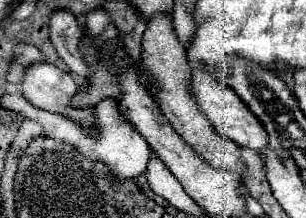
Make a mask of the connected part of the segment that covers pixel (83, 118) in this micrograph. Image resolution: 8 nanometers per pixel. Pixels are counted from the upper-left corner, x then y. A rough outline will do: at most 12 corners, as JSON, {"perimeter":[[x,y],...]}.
{"perimeter":[[33,64],[21,94],[33,106],[97,134],[93,106],[73,106],[79,86],[53,64]]}

